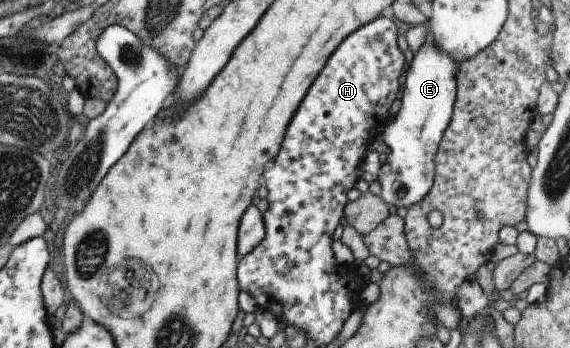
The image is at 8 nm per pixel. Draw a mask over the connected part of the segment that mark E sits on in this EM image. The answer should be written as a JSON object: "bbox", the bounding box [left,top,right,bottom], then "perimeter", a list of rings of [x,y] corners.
{"bbox":[377,30,459,208],"perimeter":[[[427,30],[427,39],[405,72],[402,107],[381,136],[390,153],[380,166],[377,180],[382,190],[381,197],[389,205],[408,208],[420,203],[432,188],[434,157],[443,132],[450,124],[457,99],[458,70],[459,62],[453,61],[448,53],[443,53],[428,36]]]}

